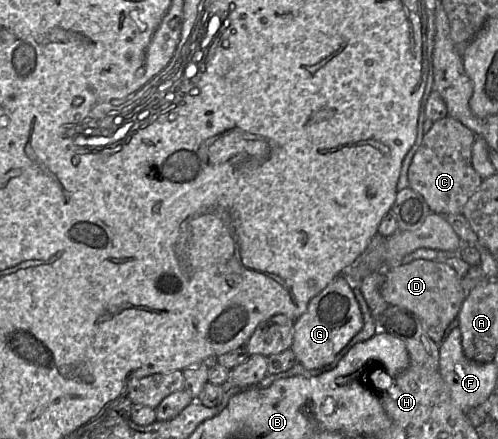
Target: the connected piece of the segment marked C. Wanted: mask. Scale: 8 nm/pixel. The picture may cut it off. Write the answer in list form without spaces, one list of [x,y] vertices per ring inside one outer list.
[[[446,116],[434,122],[408,168],[409,187],[419,193],[431,212],[449,215],[461,214],[482,178],[472,166],[471,154],[476,135],[458,120]]]

